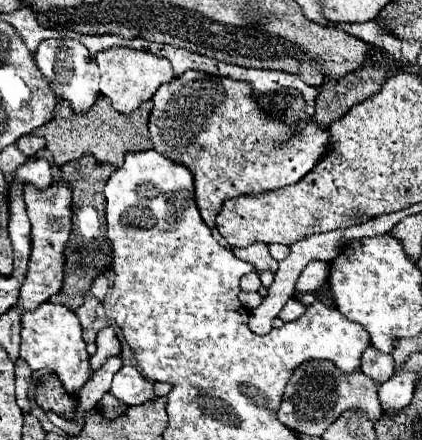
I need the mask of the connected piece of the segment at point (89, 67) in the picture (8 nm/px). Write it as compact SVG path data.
M45 40L35 54L35 62L43 76L47 78L51 90L59 100L67 100L69 108L75 114L85 114L95 100L99 98L99 68L87 56L87 48L83 48L77 40Z

